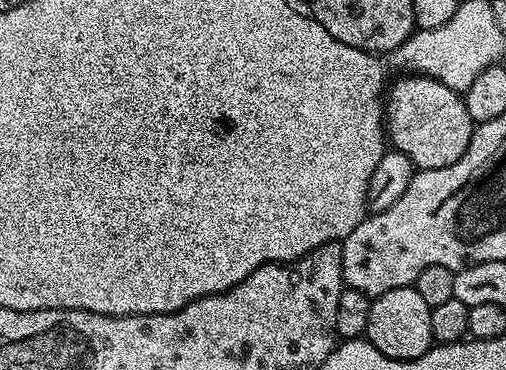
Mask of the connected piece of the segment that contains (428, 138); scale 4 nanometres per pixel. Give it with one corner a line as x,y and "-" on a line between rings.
432,76
400,77
385,96
385,132
390,147
409,157
419,170
453,166
465,154
473,131
462,95

